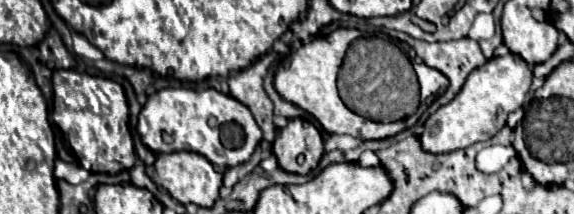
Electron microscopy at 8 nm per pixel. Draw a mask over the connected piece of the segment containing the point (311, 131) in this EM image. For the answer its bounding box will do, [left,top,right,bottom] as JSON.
[273,118,323,174]

